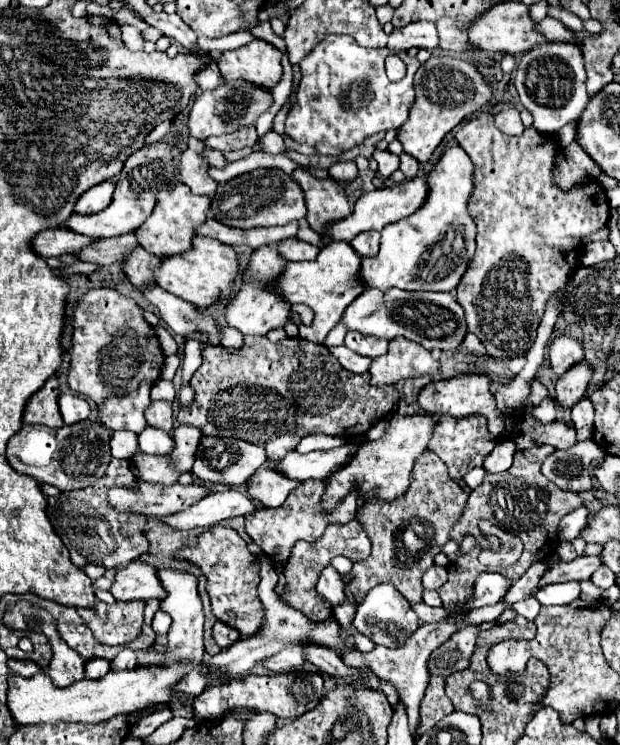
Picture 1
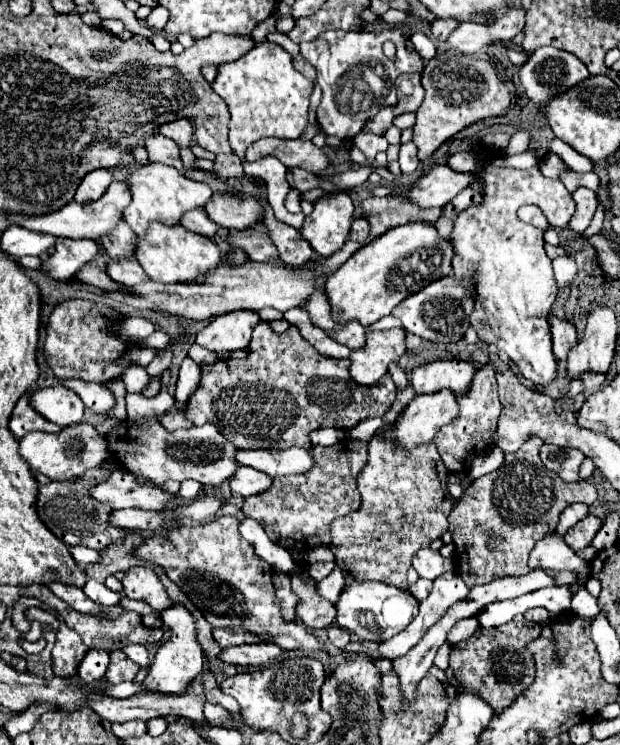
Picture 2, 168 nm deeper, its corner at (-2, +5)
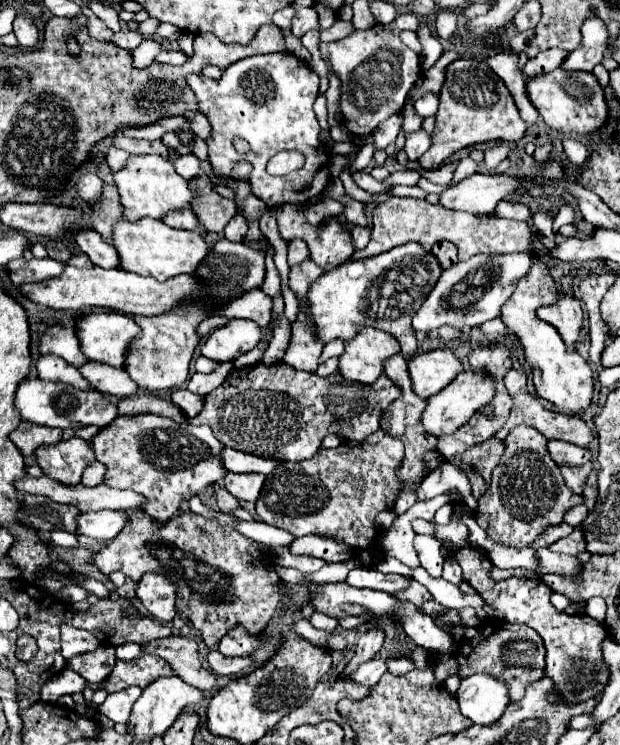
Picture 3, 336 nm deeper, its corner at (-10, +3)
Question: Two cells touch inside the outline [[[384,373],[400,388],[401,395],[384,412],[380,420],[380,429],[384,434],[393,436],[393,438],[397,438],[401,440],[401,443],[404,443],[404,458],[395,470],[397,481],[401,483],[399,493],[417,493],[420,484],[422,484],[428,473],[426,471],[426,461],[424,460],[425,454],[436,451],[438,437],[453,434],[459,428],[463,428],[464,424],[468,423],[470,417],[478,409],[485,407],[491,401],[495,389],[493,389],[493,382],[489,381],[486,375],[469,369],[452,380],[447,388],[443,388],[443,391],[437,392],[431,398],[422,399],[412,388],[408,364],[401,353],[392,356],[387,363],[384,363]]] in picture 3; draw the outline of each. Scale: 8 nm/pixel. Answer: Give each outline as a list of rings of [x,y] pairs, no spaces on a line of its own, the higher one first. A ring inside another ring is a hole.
[[[401,353],[392,356],[387,363],[384,363],[384,373],[394,384],[396,384],[396,386],[398,386],[398,388],[400,388],[401,395],[398,399],[394,400],[392,405],[384,412],[384,415],[380,420],[380,429],[384,434],[393,436],[393,438],[397,438],[398,440],[401,440],[401,443],[404,443],[404,458],[401,460],[401,463],[397,465],[395,470],[397,481],[401,483],[399,493],[417,493],[420,489],[420,484],[422,484],[428,473],[426,471],[424,456],[426,453],[436,451],[437,446],[437,438],[431,434],[427,434],[421,423],[421,417],[425,405],[427,404],[427,399],[420,398],[420,396],[414,392],[414,389],[412,388],[412,379],[408,372],[408,364]]]
[[[472,369],[463,371],[461,375],[452,380],[451,384],[448,384],[447,388],[443,388],[443,391],[437,392],[436,395],[427,399],[421,417],[425,432],[437,439],[443,435],[453,434],[459,428],[463,428],[478,409],[485,407],[491,401],[494,392],[493,382],[489,381],[486,375],[474,372]]]

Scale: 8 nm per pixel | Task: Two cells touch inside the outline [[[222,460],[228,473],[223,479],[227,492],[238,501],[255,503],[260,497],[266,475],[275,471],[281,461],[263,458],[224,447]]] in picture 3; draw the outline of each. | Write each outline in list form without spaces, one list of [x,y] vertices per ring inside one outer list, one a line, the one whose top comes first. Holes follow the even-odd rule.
[[[224,447],[222,460],[228,473],[248,474],[260,473],[270,474],[279,467],[281,461],[273,458],[263,458],[239,450]]]
[[[227,473],[223,479],[227,492],[238,501],[255,503],[260,497],[266,475],[260,473],[237,474]]]

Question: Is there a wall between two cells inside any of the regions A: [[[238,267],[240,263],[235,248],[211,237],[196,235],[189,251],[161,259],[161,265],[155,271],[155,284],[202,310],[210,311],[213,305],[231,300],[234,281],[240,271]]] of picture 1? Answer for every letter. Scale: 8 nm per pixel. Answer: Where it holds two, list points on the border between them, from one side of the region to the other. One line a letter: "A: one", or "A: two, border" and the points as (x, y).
A: one

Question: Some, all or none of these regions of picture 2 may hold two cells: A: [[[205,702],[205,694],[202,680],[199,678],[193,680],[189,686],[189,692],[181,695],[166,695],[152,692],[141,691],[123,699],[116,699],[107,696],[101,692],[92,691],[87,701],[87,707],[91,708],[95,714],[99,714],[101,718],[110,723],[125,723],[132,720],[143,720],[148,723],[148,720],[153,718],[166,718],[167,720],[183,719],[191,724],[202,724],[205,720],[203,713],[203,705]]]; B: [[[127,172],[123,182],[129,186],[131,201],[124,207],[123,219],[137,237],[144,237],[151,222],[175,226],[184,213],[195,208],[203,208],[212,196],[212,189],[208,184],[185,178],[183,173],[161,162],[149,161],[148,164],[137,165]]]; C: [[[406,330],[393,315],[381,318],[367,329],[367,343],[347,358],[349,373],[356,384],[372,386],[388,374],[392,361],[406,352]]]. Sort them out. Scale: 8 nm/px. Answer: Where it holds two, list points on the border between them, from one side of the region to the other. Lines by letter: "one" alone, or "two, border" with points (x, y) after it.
A: one
B: one
C: two, border (402, 328), (385, 329), (368, 329)

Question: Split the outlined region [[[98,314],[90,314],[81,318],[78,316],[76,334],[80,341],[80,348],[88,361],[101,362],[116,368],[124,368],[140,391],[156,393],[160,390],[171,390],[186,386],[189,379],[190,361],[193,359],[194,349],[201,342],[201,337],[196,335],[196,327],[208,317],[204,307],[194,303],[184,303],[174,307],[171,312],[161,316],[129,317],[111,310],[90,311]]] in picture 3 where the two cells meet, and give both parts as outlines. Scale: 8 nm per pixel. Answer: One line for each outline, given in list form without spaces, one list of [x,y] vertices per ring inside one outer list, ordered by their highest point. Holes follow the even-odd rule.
[[[189,302],[174,307],[171,312],[161,316],[136,317],[134,315],[133,320],[140,325],[141,333],[132,340],[123,368],[139,386],[140,391],[156,393],[160,390],[172,391],[186,386],[192,354],[201,342],[201,337],[196,335],[195,330],[207,317],[204,307]]]
[[[111,310],[90,311],[98,314],[90,314],[81,318],[78,316],[76,323],[76,334],[80,341],[80,348],[88,361],[101,362],[116,368],[123,368],[127,359],[128,348],[132,340],[140,336],[140,325],[133,317],[119,314]]]

